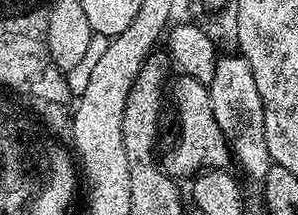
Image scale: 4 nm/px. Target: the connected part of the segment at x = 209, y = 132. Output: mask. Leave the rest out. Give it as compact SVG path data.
M186 76L176 79L169 94L170 97L171 94L175 97L175 106L179 109L179 139L167 155L162 155L163 171L171 178L184 180L183 178L190 179L200 171L228 169L232 165L233 155L225 132L221 132L221 124L217 124L217 116L213 114L213 100L208 83Z

